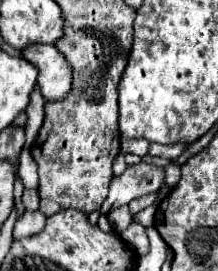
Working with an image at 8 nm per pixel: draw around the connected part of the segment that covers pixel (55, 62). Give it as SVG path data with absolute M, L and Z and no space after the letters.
M33 45L23 51L23 57L39 69L37 85L45 103L61 101L71 91L73 75L65 55L55 45Z

